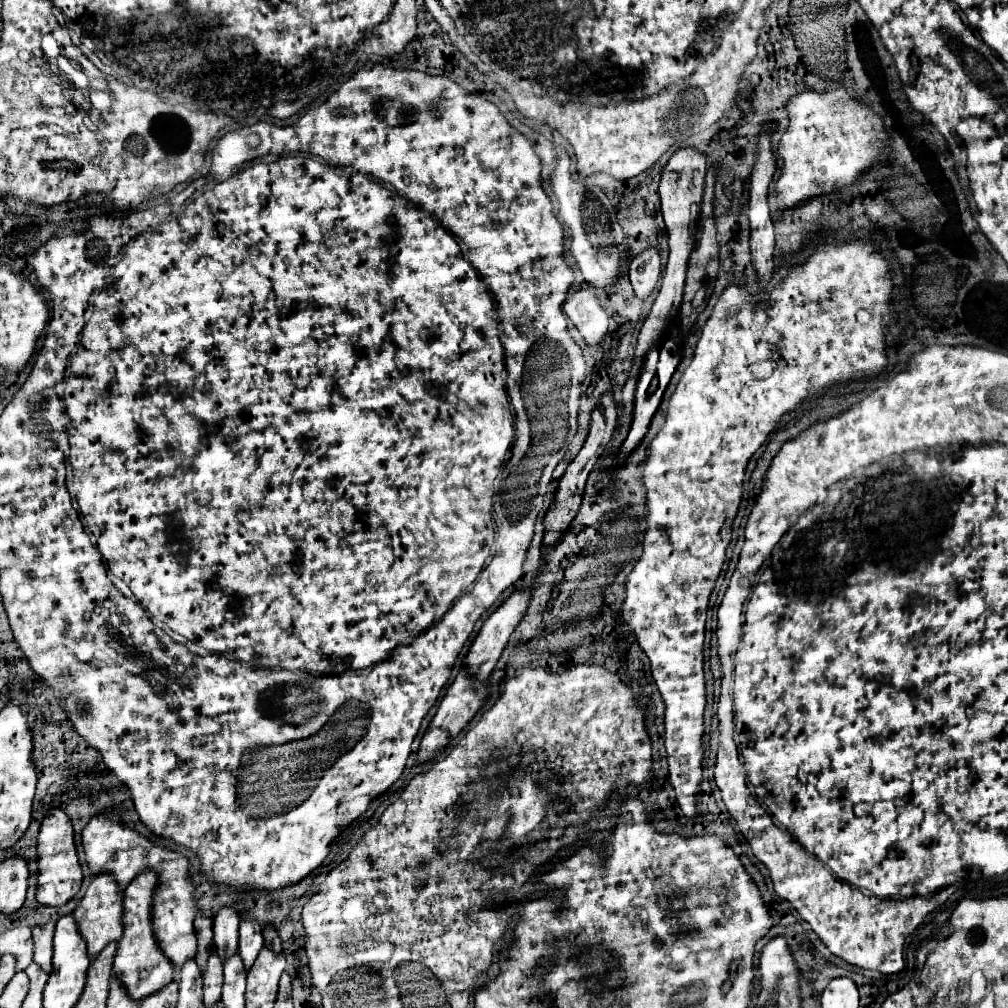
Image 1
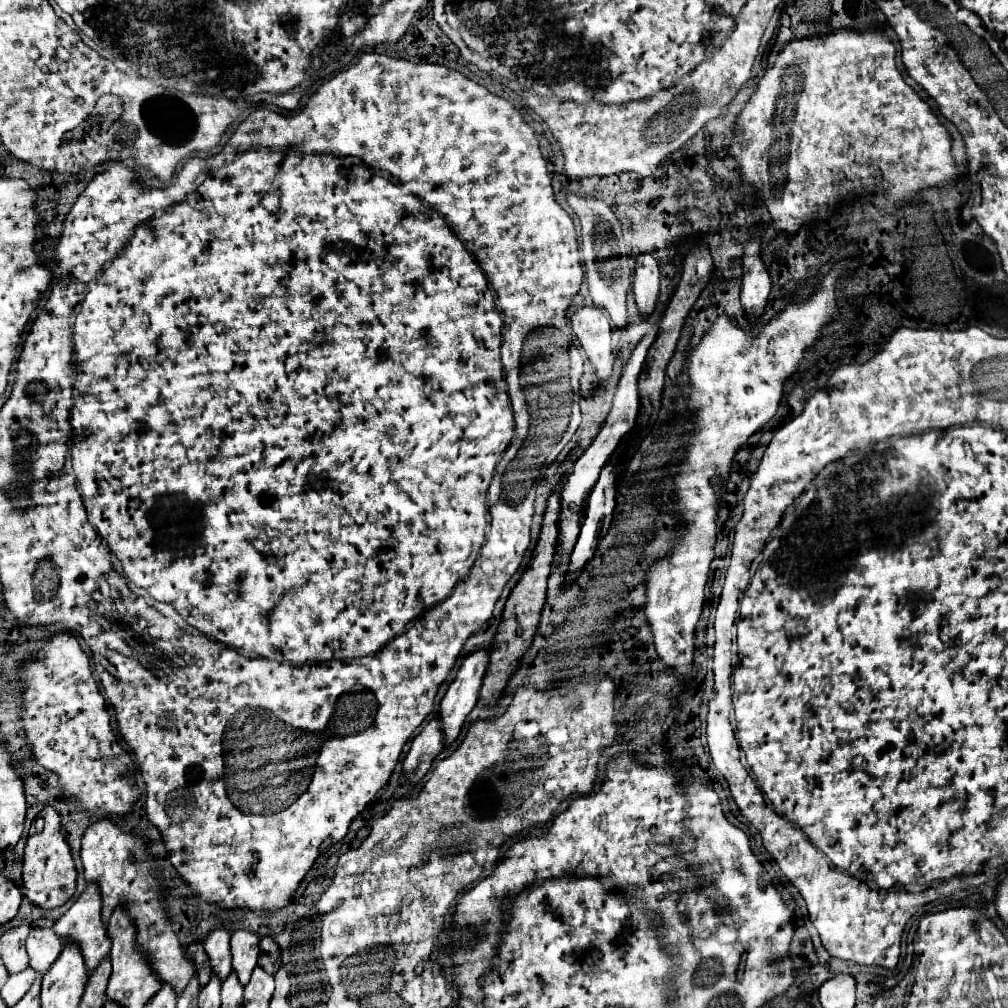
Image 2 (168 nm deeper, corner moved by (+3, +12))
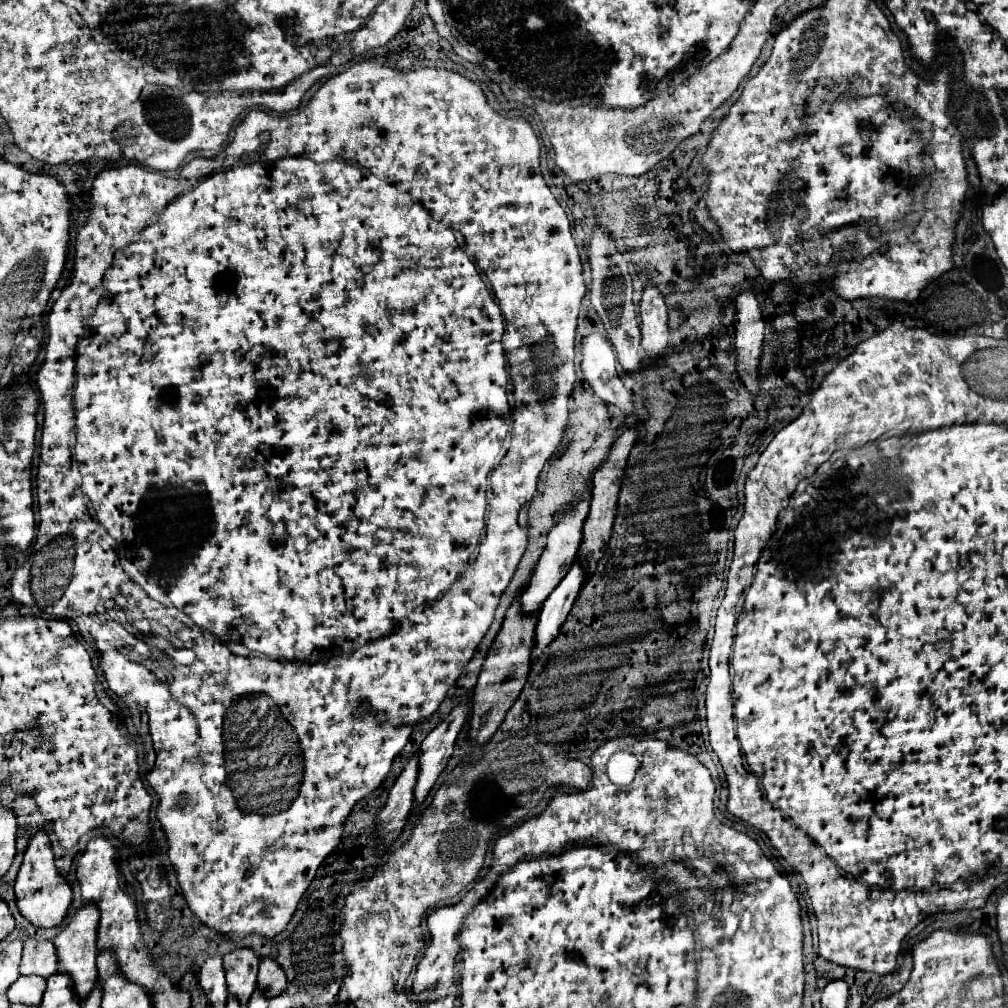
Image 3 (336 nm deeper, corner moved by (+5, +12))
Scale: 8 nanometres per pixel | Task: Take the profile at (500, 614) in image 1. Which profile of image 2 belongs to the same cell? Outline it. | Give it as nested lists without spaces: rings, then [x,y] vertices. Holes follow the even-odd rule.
[[[477,650],[463,658],[455,682],[449,684],[449,690],[441,700],[439,720],[441,720],[445,746],[449,746],[459,736],[465,718],[475,708],[481,680],[487,668],[487,652],[489,650]]]

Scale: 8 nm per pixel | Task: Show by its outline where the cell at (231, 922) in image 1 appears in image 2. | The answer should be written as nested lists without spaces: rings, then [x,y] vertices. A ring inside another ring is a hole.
[[[217,928],[205,940],[205,952],[209,956],[213,974],[219,976],[221,982],[231,974],[231,948],[229,948],[229,938],[231,938],[229,930]]]

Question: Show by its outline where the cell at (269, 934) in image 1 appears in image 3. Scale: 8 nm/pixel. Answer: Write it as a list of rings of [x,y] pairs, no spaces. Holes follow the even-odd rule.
[[[273,958],[261,960],[257,984],[261,984],[261,988],[265,988],[265,996],[269,996],[269,998],[277,996],[277,992],[285,990],[285,986],[287,986],[285,972],[281,970],[281,966]]]

